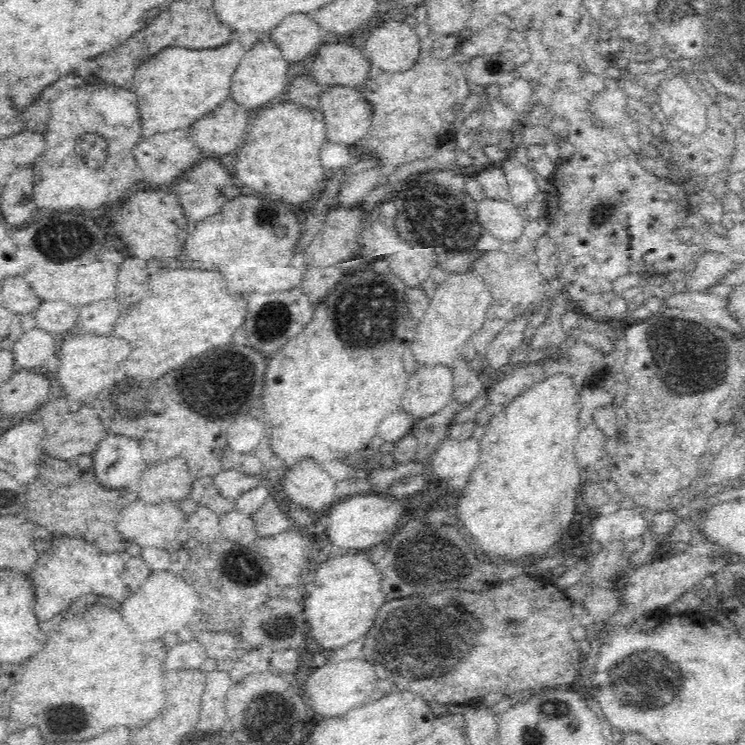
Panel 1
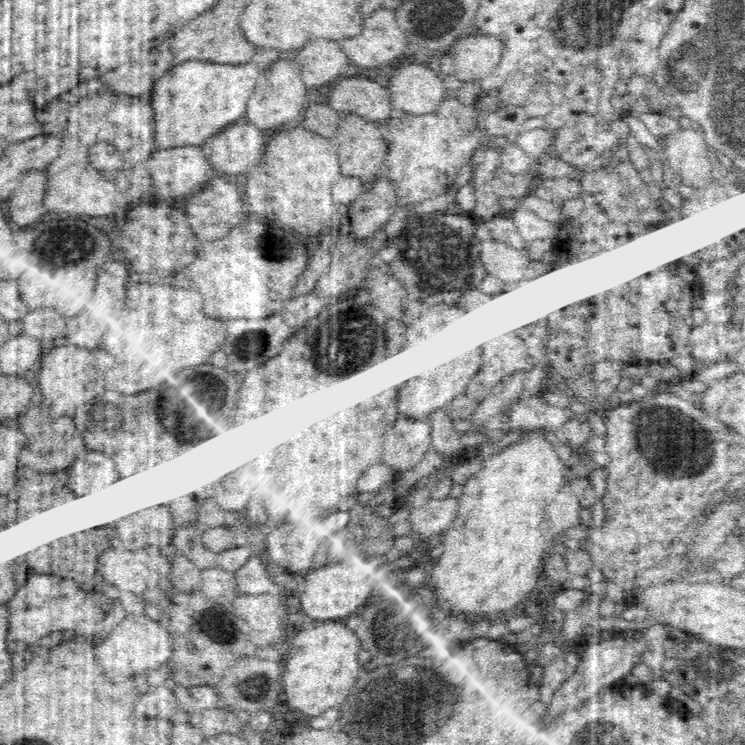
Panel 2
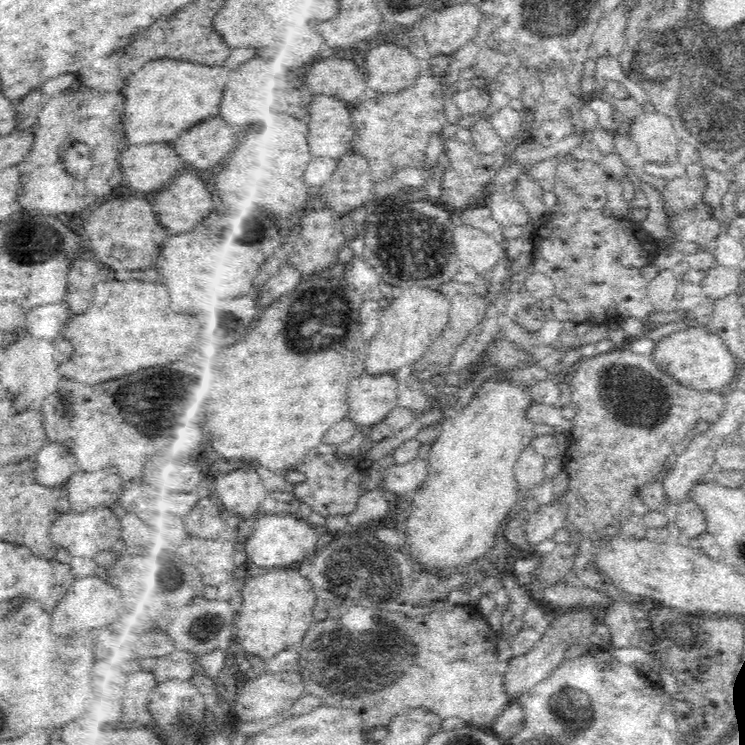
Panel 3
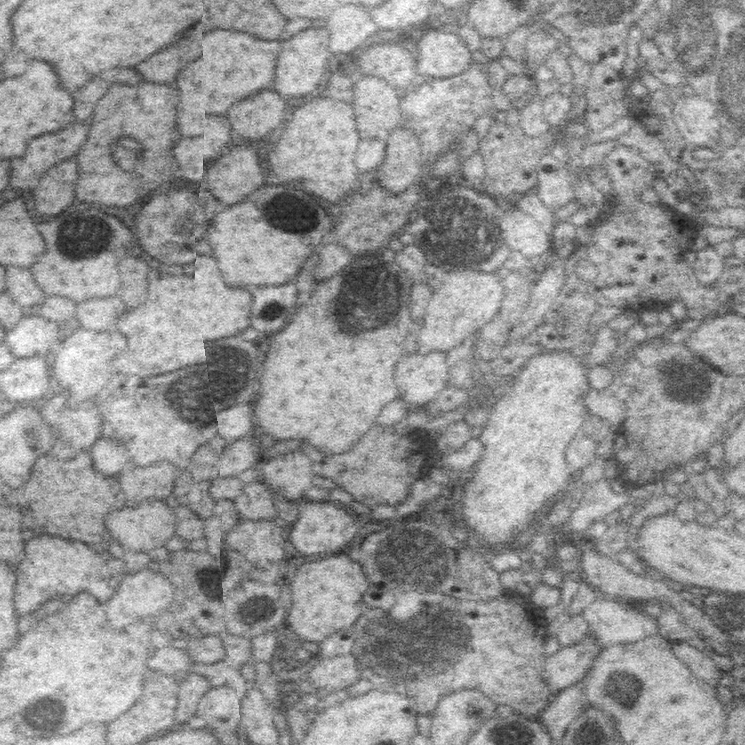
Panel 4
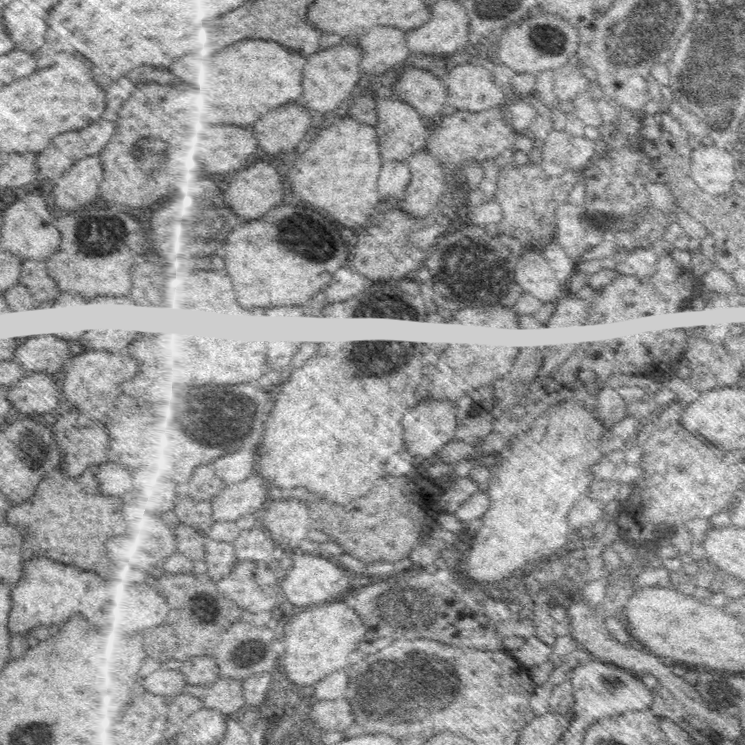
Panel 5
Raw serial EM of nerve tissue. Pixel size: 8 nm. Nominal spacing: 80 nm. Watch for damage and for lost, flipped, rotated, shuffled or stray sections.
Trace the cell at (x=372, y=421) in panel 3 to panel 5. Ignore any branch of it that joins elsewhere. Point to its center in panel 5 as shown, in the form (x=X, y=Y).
(x=428, y=428)

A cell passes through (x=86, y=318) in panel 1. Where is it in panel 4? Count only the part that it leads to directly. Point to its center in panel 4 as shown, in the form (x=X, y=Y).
(x=96, y=315)

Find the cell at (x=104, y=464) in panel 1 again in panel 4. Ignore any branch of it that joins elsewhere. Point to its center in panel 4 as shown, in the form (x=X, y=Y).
(x=109, y=456)

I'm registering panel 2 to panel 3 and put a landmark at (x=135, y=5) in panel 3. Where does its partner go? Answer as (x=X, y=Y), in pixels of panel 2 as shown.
(x=166, y=2)

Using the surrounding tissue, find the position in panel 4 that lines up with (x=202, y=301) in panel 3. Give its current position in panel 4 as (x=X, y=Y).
(x=250, y=277)

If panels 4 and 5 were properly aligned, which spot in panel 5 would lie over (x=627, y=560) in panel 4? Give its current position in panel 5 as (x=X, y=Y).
(x=621, y=631)

